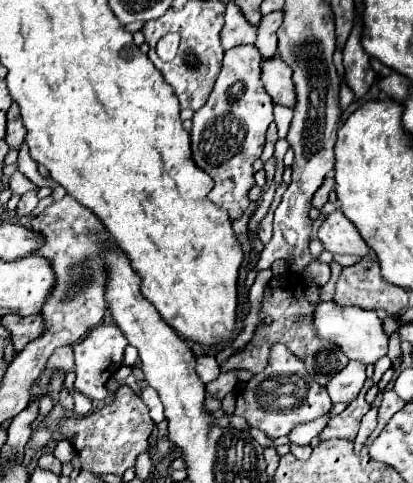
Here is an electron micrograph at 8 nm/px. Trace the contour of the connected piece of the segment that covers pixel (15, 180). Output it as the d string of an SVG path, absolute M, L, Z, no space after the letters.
M14 173L14 175L10 177L10 189L12 189L14 195L24 195L24 193L28 193L28 191L34 191L30 179L24 177L22 173Z

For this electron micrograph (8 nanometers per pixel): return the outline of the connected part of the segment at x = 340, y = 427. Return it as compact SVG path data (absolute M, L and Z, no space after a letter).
M374 370L374 373L372 379L366 379L360 395L340 415L336 415L328 421L328 425L320 433L322 441L326 441L326 439L350 439L350 441L354 441L358 427L360 427L360 419L370 409L370 405L366 403L365 395L372 385L380 379L380 370Z

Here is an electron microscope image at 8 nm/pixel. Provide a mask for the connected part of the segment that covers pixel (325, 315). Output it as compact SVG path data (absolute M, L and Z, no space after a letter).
M320 301L314 313L314 329L320 339L334 341L348 359L362 363L374 363L388 353L388 335L382 331L382 321L376 311L364 311L360 307L340 307L334 301Z

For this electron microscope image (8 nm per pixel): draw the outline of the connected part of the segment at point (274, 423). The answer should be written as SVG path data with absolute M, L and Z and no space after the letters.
M274 345L268 367L254 375L236 401L236 415L244 417L250 427L262 429L268 437L276 439L288 435L294 427L314 421L332 409L330 397L306 371L304 363L296 359L284 345Z

